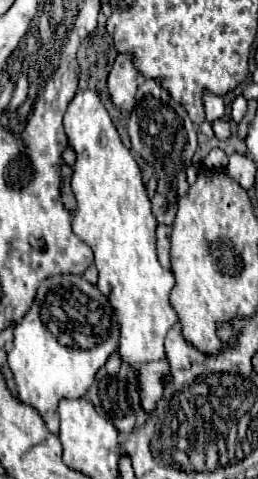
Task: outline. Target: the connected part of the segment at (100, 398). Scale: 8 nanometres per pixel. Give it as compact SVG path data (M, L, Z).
M117 352L107 360L107 364L97 372L95 382L89 388L89 400L95 404L97 412L111 420L121 436L127 436L137 424L137 416L141 412L141 396L139 396L139 372L131 368Z

